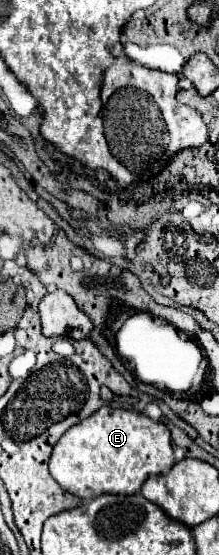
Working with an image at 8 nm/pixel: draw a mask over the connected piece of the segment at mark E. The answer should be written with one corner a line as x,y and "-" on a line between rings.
105,406
59,438
49,460
49,472
67,492
91,500
105,492
133,494
151,474
167,472
173,464
171,438
165,424
153,422
135,410

